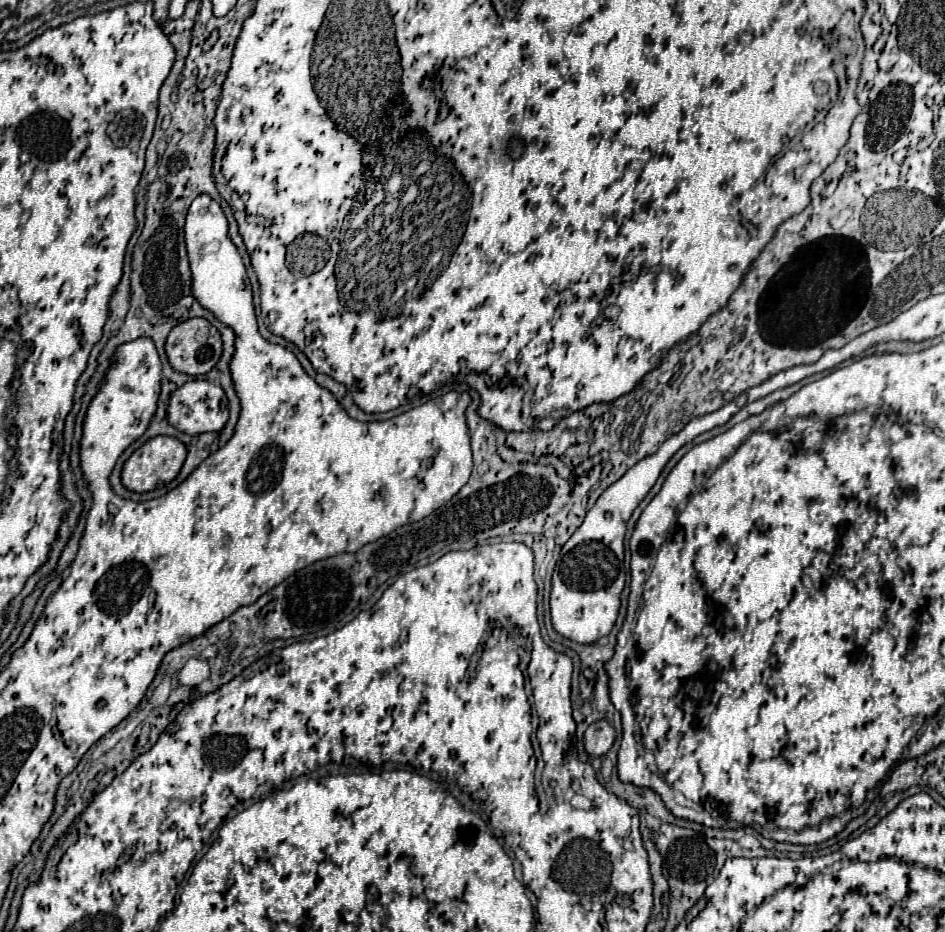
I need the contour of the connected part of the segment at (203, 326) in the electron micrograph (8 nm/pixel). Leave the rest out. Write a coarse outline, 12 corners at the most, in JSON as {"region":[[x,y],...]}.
{"region":[[204,318],[176,324],[166,356],[176,372],[200,376],[222,354]]}

